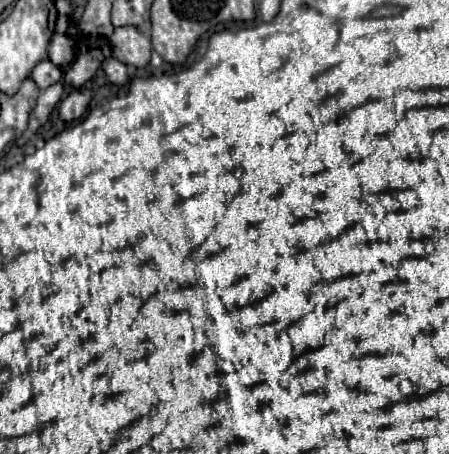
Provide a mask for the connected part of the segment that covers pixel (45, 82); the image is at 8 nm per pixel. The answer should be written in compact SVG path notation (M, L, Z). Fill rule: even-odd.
M42 61L40 65L34 67L34 71L32 71L30 77L32 77L34 83L44 91L46 87L62 81L62 71L60 71L56 65L52 65L50 61Z

